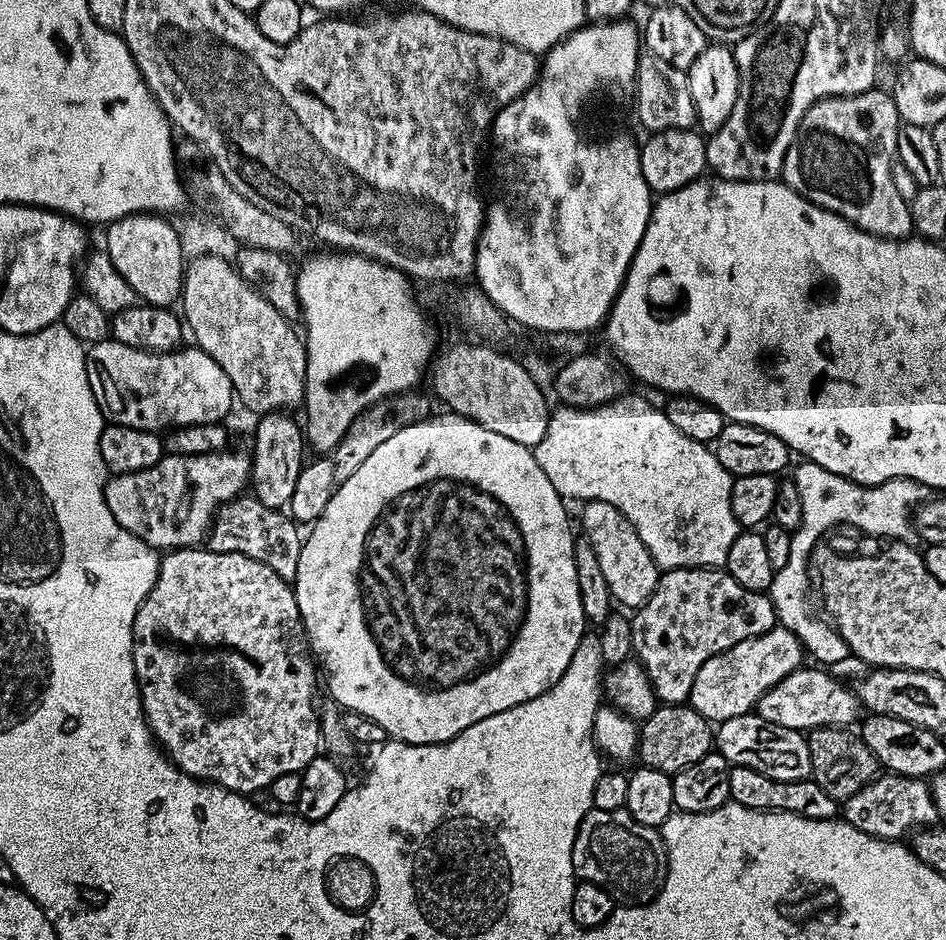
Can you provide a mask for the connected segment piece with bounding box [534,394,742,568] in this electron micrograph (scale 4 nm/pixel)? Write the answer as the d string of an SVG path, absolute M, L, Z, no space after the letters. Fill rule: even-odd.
M625 394L613 400L611 404L603 404L598 410L561 407L560 412L553 411L548 418L546 438L542 438L542 442L538 442L534 449L538 466L542 466L542 474L546 474L546 478L550 478L550 486L554 486L554 490L558 490L561 498L567 498L569 501L571 501L570 499L580 500L579 502L589 500L610 502L610 506L618 509L631 522L634 530L638 530L638 534L644 540L649 542L668 540L668 562L666 562L668 568L720 568L727 565L730 546L734 546L734 538L738 538L738 534L742 530L734 518L734 510L731 509L730 492L734 478L724 469L722 462L718 462L715 451L709 445L686 438L686 434L679 432L670 423L670 418L666 418L666 414L657 405L655 408L650 401L632 395Z

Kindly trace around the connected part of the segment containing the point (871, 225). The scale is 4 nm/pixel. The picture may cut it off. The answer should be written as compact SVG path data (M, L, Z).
M873 86L868 91L853 96L827 96L814 102L814 106L806 110L794 134L794 142L790 142L790 150L786 150L783 183L800 196L805 196L811 204L846 218L864 232L884 236L887 240L911 237L914 229L908 209L909 201L900 193L900 188L892 177L901 123L891 91L884 89L883 92L880 86Z

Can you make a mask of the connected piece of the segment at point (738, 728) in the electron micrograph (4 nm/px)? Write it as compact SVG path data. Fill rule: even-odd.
M749 714L719 721L714 732L715 751L721 752L733 766L750 766L766 778L782 782L806 780L812 774L812 755L807 735L801 729L778 726L778 722L766 722L766 718Z

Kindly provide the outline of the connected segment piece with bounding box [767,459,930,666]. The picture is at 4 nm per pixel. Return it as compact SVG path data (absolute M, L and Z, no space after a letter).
M805 459L794 473L798 494L802 497L802 522L793 530L790 538L790 559L786 566L776 569L768 597L776 611L776 623L790 630L794 638L812 656L817 665L832 666L849 659L848 643L836 633L835 627L819 611L812 612L814 580L810 575L810 561L816 545L825 539L824 532L839 524L849 524L864 532L868 538L883 538L889 542L908 542L914 536L914 510L929 499L930 490L925 484L906 478L894 478L881 484L855 484L845 476L834 474L814 461Z

